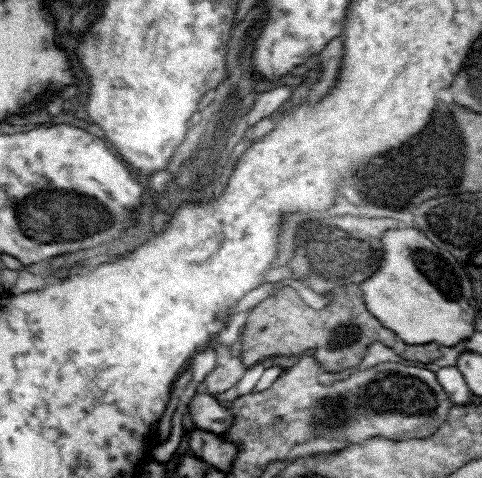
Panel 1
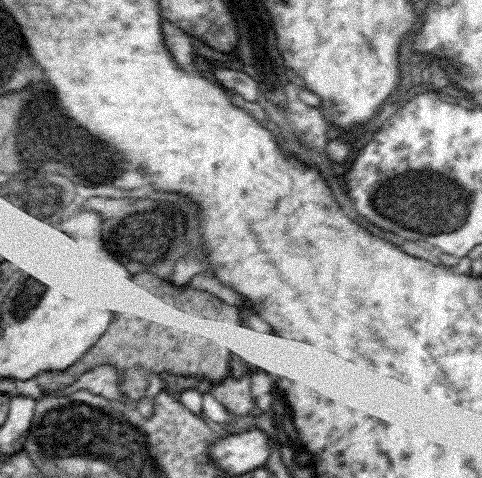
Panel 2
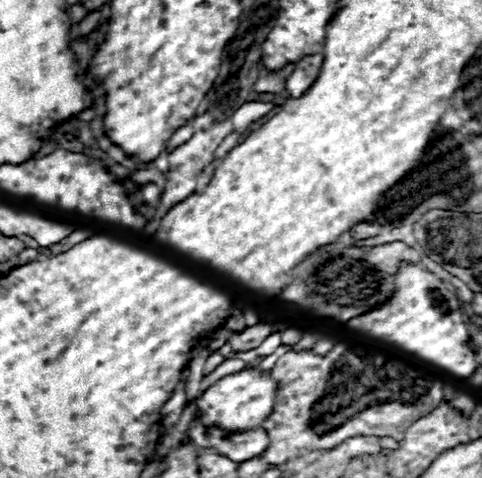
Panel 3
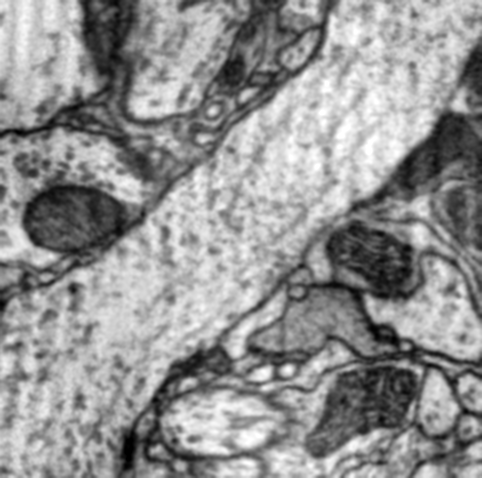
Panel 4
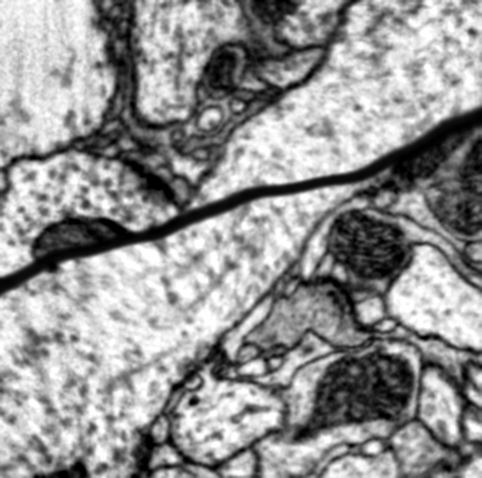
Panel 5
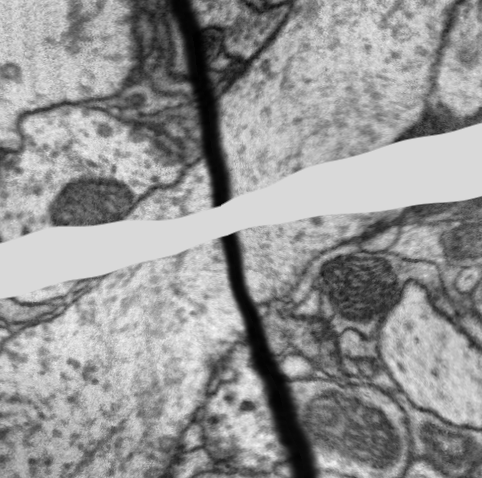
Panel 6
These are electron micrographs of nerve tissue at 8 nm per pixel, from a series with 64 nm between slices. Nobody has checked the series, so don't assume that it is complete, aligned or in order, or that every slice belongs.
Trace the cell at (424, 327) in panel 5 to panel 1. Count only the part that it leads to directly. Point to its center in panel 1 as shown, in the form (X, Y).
(423, 294)

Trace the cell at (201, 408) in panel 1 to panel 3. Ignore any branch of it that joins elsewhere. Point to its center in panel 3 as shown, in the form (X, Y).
(238, 404)

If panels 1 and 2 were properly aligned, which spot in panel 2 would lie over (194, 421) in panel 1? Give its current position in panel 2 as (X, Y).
(269, 449)

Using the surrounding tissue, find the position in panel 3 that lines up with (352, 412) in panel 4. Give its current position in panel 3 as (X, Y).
(361, 388)

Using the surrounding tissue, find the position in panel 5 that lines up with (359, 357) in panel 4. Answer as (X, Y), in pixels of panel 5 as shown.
(343, 345)

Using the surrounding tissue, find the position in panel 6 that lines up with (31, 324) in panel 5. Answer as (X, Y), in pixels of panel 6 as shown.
(66, 371)

